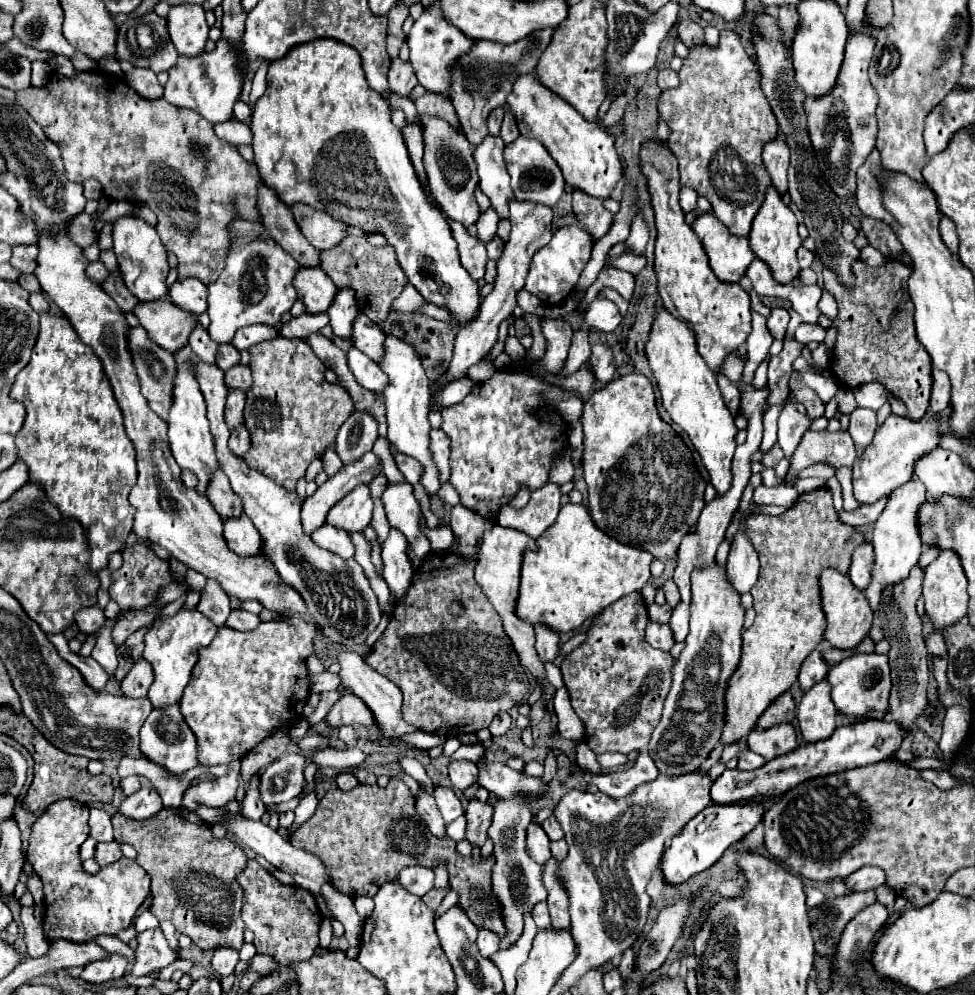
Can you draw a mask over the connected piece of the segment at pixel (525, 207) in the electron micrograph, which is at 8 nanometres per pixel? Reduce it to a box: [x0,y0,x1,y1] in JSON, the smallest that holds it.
[436,200,552,386]

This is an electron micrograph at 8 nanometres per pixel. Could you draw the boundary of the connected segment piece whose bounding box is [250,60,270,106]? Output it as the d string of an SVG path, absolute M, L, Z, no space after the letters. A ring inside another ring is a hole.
M262 62L260 64L260 68L258 68L258 72L256 72L256 76L254 76L254 80L252 80L252 92L250 92L250 106L254 106L254 102L260 98L260 94L264 92L264 88L266 88L266 74L268 74L268 64L270 62Z

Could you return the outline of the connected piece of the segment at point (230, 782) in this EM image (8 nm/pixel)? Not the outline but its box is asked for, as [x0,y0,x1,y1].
[182,758,240,810]

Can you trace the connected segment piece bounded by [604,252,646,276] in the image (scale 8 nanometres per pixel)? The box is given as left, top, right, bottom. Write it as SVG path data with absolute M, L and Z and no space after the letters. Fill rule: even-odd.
M626 252L626 254L618 256L618 258L612 258L608 254L604 268L618 268L618 270L626 270L626 272L630 272L630 274L636 276L644 268L644 264L646 264L646 258L636 258L634 254Z

